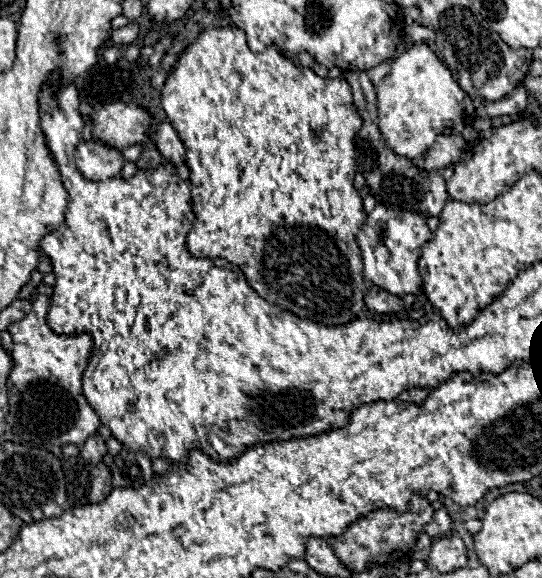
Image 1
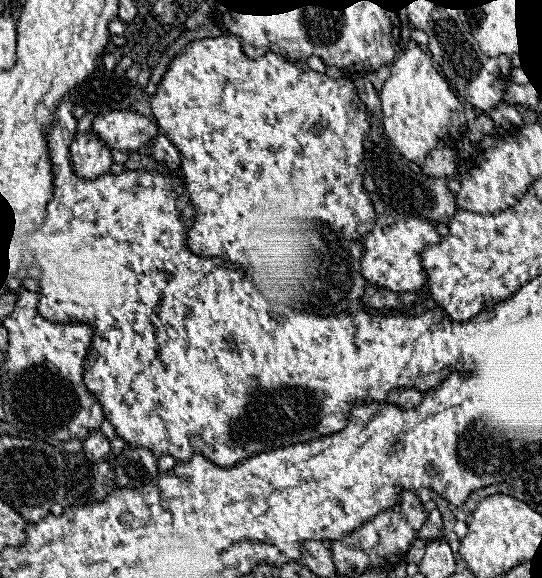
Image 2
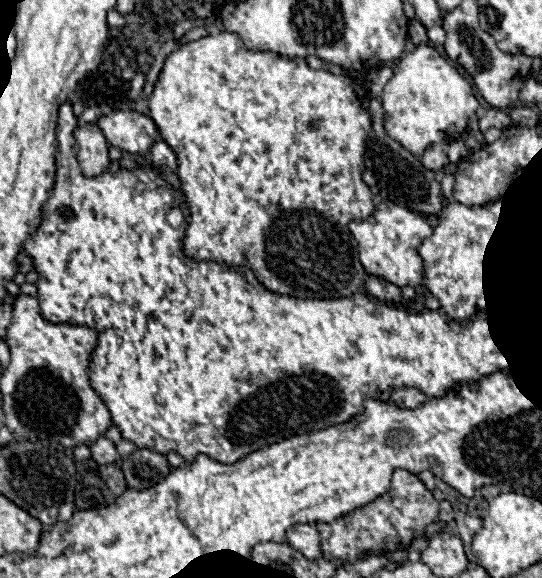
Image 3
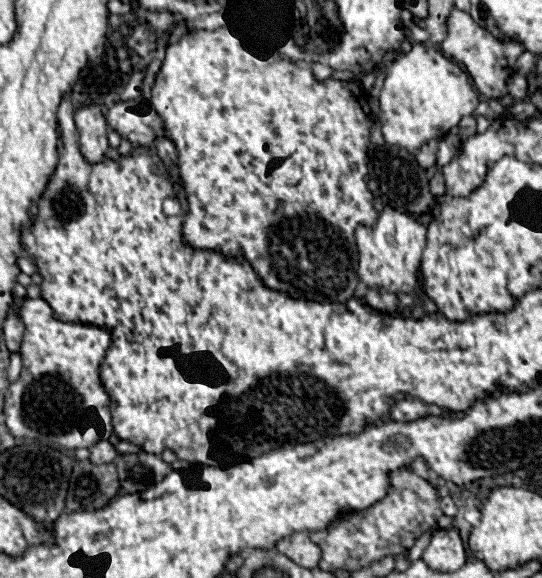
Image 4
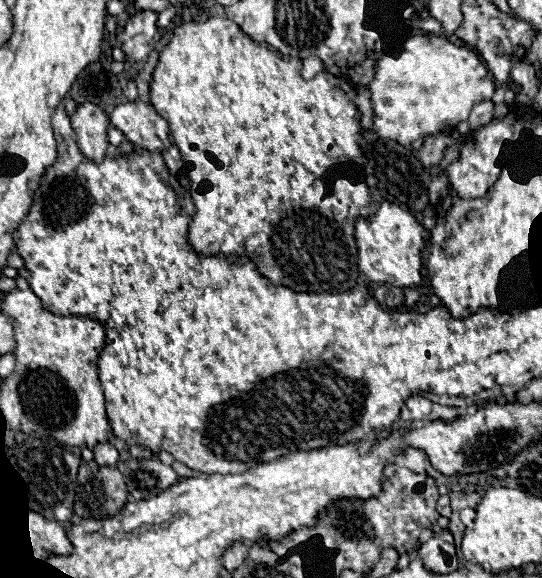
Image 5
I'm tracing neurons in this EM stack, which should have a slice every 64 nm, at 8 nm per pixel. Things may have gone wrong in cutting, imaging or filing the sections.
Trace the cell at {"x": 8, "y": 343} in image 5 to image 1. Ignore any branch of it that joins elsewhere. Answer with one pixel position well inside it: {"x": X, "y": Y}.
{"x": 17, "y": 312}

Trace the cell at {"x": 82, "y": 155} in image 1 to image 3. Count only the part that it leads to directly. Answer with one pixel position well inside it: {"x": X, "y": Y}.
{"x": 92, "y": 151}

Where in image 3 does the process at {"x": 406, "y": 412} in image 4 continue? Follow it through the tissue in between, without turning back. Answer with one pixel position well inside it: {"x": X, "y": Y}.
{"x": 411, "y": 399}

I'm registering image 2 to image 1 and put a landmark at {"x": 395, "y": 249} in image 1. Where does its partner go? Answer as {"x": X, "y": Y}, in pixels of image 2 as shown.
{"x": 402, "y": 251}

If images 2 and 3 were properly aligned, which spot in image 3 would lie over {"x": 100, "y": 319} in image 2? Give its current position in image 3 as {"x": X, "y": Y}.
{"x": 100, "y": 325}

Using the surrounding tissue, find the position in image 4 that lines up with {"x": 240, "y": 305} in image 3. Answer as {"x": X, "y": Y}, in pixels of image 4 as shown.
{"x": 237, "y": 301}

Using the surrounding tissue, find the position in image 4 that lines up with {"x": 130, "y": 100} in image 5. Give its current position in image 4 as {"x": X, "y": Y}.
{"x": 131, "y": 98}

